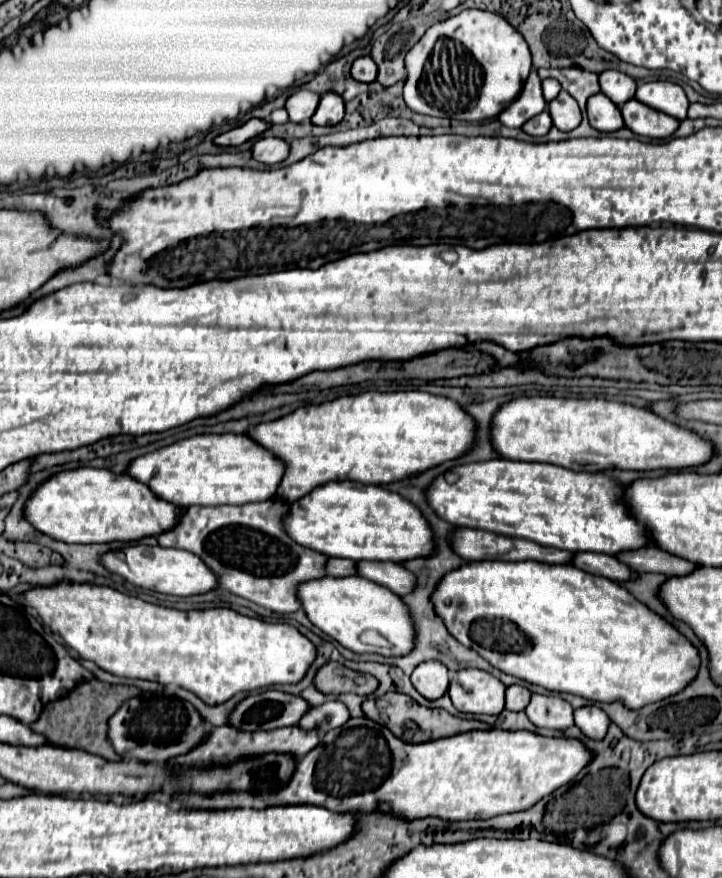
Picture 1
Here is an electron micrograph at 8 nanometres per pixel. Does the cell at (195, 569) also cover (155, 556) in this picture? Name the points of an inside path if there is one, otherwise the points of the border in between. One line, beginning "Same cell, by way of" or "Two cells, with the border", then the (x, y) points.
Same cell, by way of (172, 571)

